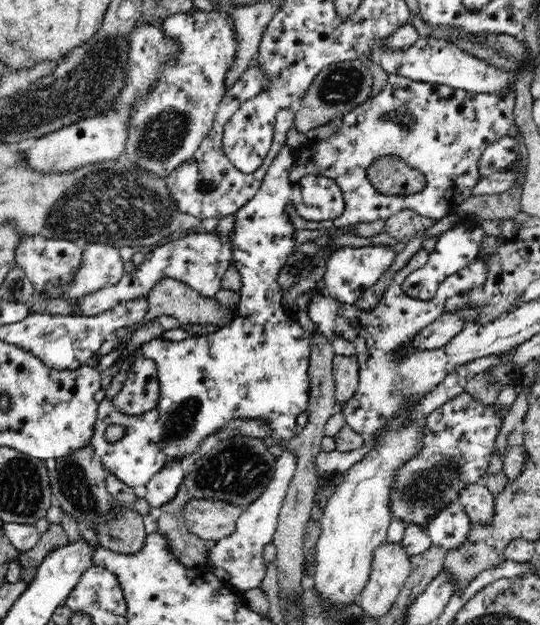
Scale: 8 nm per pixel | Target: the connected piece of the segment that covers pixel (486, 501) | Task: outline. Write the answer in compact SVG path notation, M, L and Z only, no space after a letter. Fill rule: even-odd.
M480 481L468 483L458 500L471 519L471 523L488 523L494 516L494 494Z

